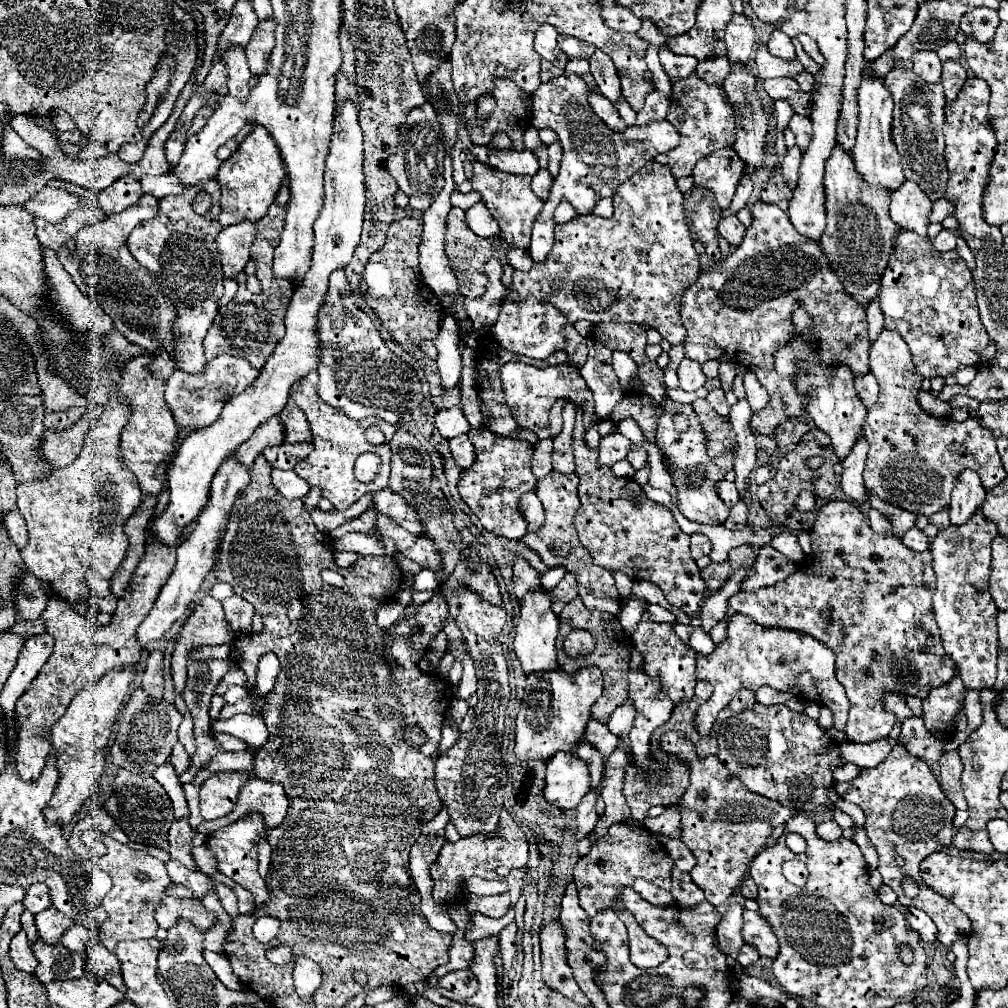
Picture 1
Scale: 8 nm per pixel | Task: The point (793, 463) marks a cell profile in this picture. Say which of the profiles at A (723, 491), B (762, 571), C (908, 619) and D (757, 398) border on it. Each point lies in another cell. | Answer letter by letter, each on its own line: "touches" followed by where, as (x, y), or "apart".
A: apart
B: apart
C: touches (814, 519)
D: apart

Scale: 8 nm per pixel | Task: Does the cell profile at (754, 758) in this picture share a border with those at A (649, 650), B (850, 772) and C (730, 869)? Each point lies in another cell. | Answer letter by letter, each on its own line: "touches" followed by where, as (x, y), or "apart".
A: apart
B: touches (832, 773)
C: touches (751, 790)

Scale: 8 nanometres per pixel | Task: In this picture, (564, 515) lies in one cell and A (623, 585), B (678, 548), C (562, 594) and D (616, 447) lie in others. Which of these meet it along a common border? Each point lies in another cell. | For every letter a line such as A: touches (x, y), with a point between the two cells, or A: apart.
A: touches (616, 585)
B: touches (576, 531)
C: touches (576, 581)
D: apart

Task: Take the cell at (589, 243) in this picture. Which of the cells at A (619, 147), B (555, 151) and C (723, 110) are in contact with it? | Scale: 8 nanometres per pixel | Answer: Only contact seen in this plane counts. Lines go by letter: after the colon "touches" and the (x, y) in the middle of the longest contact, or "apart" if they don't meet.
A: touches (631, 176)
B: apart
C: touches (671, 172)

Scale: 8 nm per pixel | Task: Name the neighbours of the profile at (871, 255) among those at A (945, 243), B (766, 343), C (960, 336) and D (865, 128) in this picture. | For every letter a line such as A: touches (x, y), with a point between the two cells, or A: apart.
A: apart
B: touches (838, 277)
C: touches (887, 263)
D: touches (863, 178)

